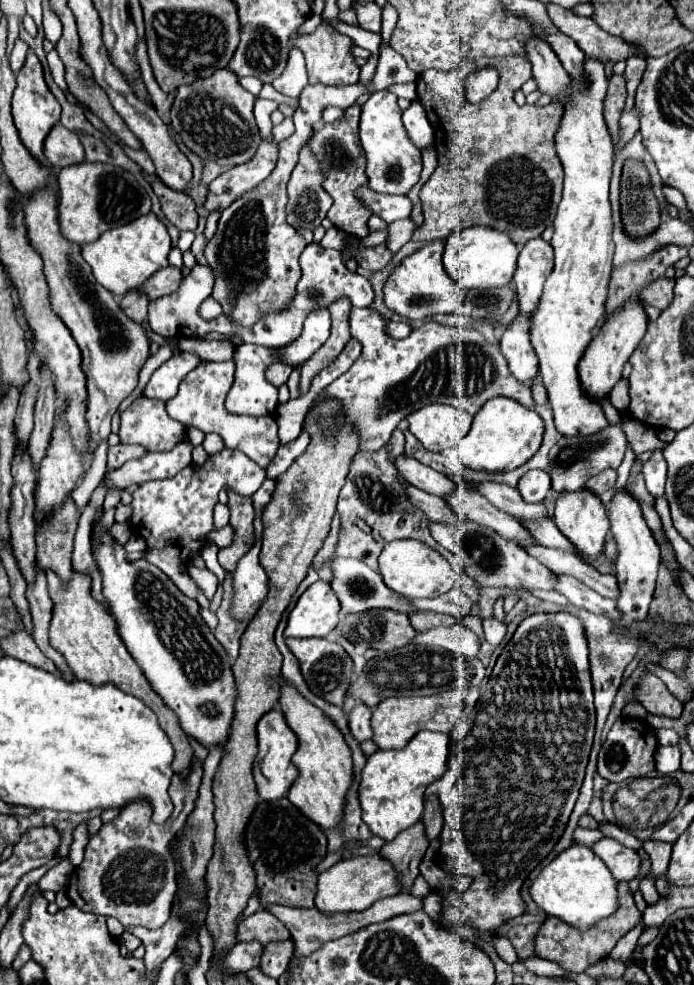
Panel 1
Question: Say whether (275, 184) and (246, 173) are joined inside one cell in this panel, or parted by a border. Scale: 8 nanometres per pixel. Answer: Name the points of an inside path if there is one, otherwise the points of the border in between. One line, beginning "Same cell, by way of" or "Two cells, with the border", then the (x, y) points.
Two cells, with the border (227, 208), (235, 200), (244, 196), (247, 192), (251, 192), (253, 188), (256, 188), (271, 175), (278, 162), (278, 145), (280, 144)

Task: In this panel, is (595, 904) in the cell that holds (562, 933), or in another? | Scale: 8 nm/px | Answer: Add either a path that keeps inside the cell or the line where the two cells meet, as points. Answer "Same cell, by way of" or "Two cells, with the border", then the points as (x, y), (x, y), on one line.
Two cells, with the border (547, 916), (557, 917), (577, 928), (593, 927), (600, 919), (610, 916), (618, 908), (618, 883)

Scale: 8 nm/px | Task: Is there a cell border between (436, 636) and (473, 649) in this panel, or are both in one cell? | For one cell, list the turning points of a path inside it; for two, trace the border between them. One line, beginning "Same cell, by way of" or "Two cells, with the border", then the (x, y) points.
Same cell, by way of (455, 645)

